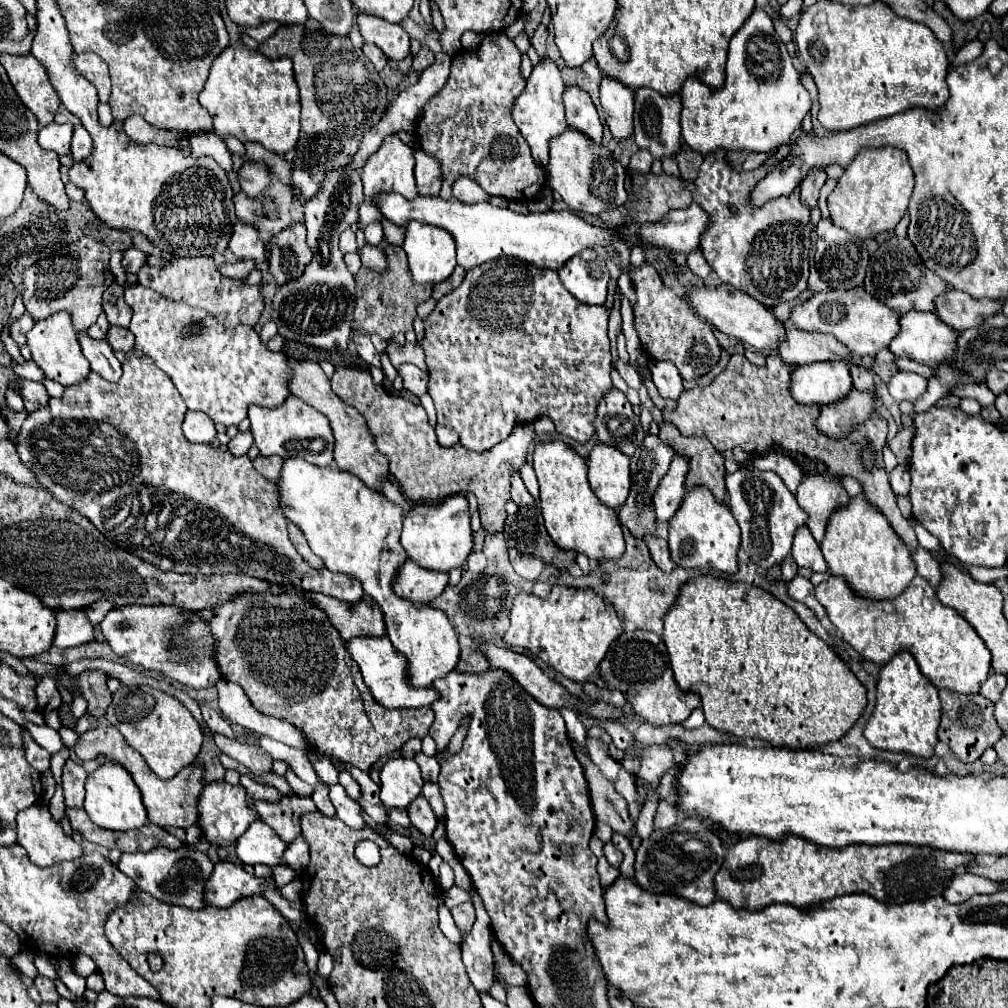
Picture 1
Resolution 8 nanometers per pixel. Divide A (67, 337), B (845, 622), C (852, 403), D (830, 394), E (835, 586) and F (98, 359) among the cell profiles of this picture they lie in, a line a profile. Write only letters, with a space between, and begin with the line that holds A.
A
B E
C
D
F

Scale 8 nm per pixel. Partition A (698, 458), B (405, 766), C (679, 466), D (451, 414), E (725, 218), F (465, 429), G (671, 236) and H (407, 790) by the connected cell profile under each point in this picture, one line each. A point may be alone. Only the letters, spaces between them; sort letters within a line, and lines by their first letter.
A
B H
C
D F
E
G

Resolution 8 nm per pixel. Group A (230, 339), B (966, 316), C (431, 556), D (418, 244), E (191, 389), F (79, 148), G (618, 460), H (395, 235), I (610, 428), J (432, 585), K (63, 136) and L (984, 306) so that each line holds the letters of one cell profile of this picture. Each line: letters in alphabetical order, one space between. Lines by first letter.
A E
B L
C
D
F
G
H
I
J
K

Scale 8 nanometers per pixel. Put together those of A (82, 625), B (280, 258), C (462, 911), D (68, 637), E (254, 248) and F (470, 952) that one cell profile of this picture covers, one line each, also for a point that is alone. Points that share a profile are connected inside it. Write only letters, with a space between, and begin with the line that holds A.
A D
B
C
E
F

